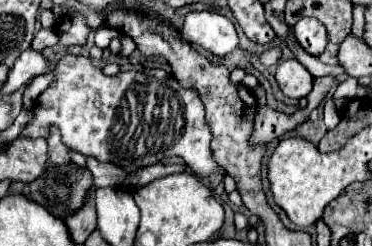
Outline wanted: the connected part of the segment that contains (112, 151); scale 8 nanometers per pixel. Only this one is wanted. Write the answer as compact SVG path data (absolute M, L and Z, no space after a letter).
M63 56L57 66L57 80L37 98L35 118L21 132L23 136L39 138L49 136L49 126L57 124L61 128L63 144L85 154L95 156L101 162L115 162L125 170L133 172L141 166L157 164L163 156L181 156L197 176L209 176L213 172L223 172L215 158L211 156L211 130L207 128L203 102L195 88L181 86L169 72L161 68L151 68L145 72L119 72L117 76L105 76L99 68L91 64L85 56Z

